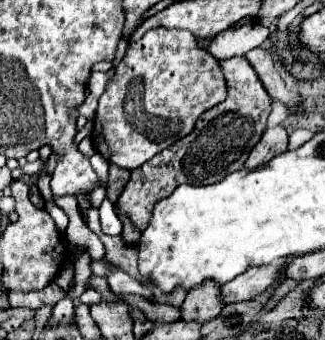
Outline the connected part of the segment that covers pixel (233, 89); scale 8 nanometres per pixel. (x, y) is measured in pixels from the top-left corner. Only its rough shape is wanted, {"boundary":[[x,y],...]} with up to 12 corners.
{"boundary":[[246,57],[220,61],[228,97],[142,167],[118,199],[142,231],[178,185],[244,167],[270,115]]}

